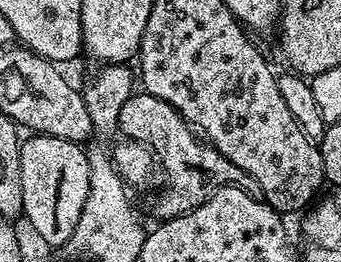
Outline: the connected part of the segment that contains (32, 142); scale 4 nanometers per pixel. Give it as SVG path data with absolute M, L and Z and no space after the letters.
M42 134L28 137L21 146L23 216L45 243L70 245L77 230L77 220L81 218L85 206L85 198L89 194L91 167L87 153L73 140Z

